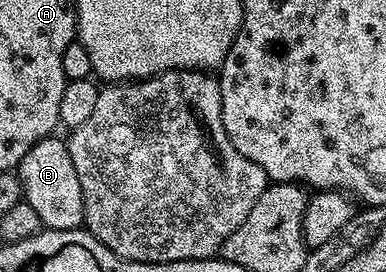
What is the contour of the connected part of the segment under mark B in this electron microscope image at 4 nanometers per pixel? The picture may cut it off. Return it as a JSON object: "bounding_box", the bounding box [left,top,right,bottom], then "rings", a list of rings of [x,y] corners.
{"bounding_box":[17,134,85,230],"rings":[[[55,134],[47,136],[32,146],[29,154],[25,154],[25,158],[21,158],[17,175],[23,187],[23,198],[26,204],[33,206],[35,213],[40,216],[44,229],[73,230],[74,228],[83,228],[85,206],[81,194],[81,181],[77,178],[77,169],[73,167],[73,158],[67,149],[67,140],[63,138],[58,140],[57,137],[58,135]]]}

